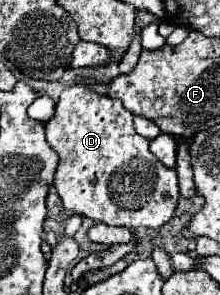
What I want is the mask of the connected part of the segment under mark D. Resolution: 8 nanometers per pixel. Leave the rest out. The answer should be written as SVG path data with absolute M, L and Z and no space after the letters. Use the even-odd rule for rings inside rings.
M71 85L61 93L57 113L45 125L45 131L49 145L59 153L59 165L55 171L53 185L67 211L73 211L81 217L89 217L93 221L121 225L129 229L157 229L171 219L180 197L175 169L163 167L163 163L159 163L159 159L149 151L149 139L143 139L139 133L135 133L133 113L127 111L121 101L111 99L107 95L99 95L97 91L85 85Z

